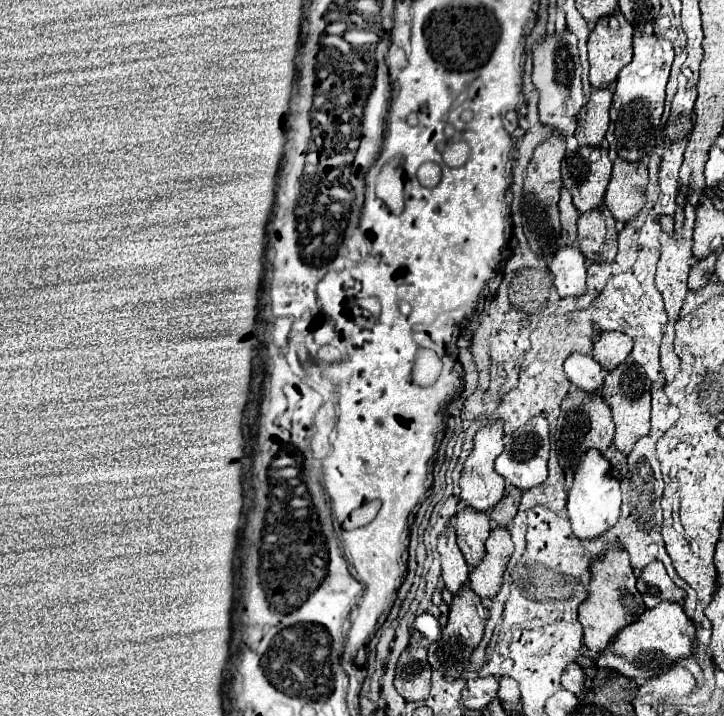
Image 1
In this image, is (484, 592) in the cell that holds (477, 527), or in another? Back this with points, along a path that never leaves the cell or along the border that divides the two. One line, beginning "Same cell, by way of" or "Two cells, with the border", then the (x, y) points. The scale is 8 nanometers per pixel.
Two cells, with the border (470, 569), (478, 565), (484, 558), (486, 554), (485, 544), (490, 536), (493, 525)

